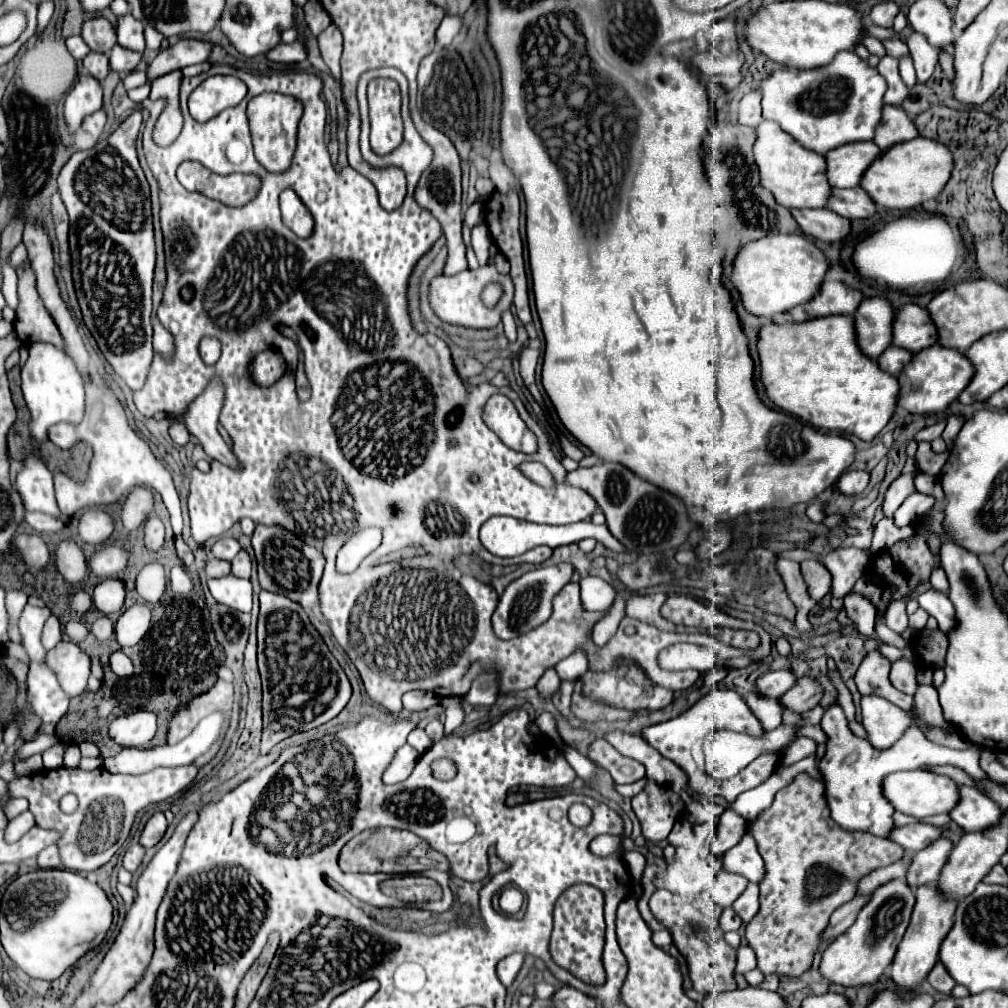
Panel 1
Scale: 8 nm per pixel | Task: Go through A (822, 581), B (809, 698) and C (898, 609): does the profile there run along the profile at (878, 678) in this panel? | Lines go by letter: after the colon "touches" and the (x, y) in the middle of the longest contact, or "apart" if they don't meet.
A: apart
B: apart
C: apart

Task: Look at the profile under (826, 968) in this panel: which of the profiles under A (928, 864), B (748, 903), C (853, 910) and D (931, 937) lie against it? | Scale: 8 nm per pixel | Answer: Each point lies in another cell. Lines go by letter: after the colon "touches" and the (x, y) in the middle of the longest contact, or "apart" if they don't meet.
A: touches (909, 886)
B: apart
C: touches (854, 921)
D: touches (905, 932)

